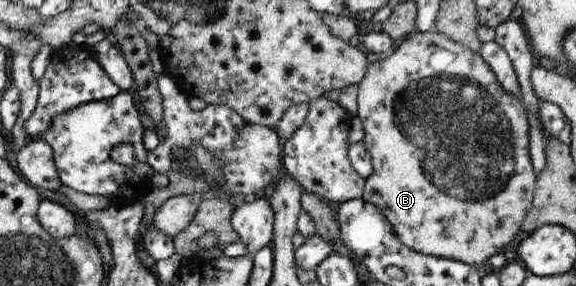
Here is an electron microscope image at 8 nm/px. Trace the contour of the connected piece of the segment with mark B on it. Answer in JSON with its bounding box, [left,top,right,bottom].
[356,30,536,266]

